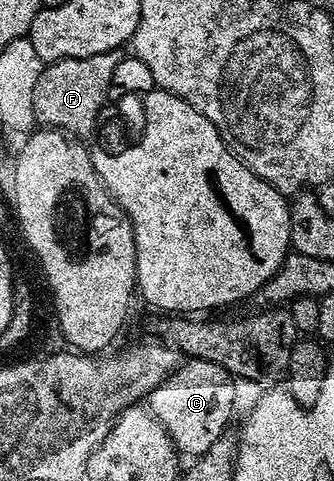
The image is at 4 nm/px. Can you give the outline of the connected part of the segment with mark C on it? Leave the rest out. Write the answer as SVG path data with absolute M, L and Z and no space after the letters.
M201 358L186 363L165 381L157 383L149 391L147 402L178 451L182 455L200 456L211 448L211 444L215 444L215 440L219 440L221 434L230 429L229 417L233 414L237 390L233 387L234 375L227 373L219 364L205 362Z

